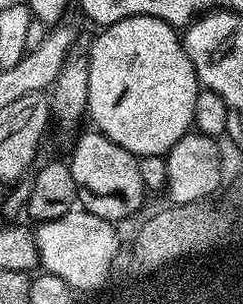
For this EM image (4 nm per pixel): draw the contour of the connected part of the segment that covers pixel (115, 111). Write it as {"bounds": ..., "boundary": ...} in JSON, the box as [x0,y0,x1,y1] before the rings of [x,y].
{"bounds":[88,16,200,156],"boundary":[[[129,16],[115,24],[105,25],[94,41],[89,41],[88,51],[88,106],[93,127],[104,133],[112,142],[124,146],[135,156],[161,156],[169,152],[180,138],[191,131],[200,91],[198,75],[182,44],[182,36],[160,18]]]}

